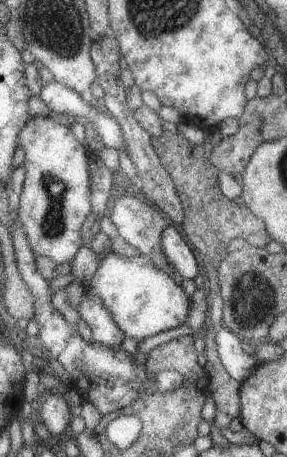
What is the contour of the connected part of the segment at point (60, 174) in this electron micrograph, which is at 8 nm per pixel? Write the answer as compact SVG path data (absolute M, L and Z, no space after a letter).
M51 113L47 117L32 117L25 128L20 134L20 146L25 152L24 165L26 166L26 183L22 192L20 208L18 210L19 219L23 221L25 230L27 231L31 246L36 252L37 256L46 256L52 258L57 264L63 262L73 262L73 258L77 256L77 252L81 250L81 246L84 246L83 239L81 238L81 230L83 230L83 225L87 216L93 212L94 206L92 203L92 150L88 148L85 141L81 144L77 140L77 136L73 134L73 130L70 127L64 126L61 122L55 120Z

